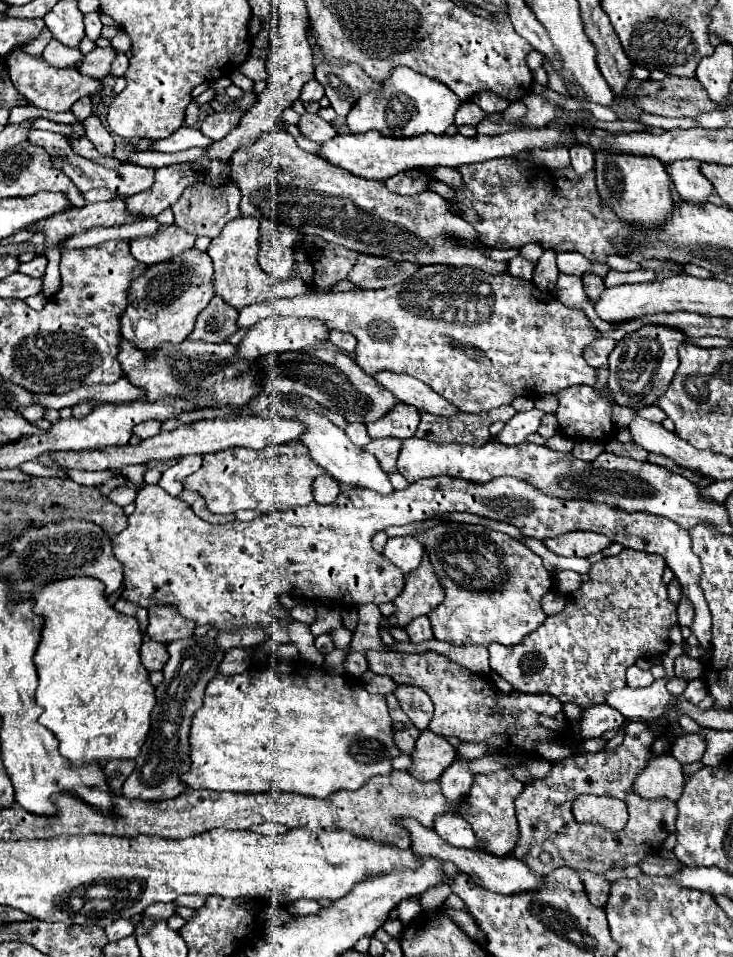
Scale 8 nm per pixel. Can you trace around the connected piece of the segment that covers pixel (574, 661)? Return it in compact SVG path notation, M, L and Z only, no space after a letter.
M623 549L617 557L605 557L601 563L595 563L589 571L589 577L591 581L589 583L583 583L579 591L575 591L569 599L567 599L567 605L561 613L557 615L551 615L543 621L541 627L537 627L531 635L525 635L521 643L517 645L501 645L501 643L491 643L489 645L489 655L491 655L491 669L501 675L505 681L509 681L513 685L515 691L519 693L549 693L553 697L557 697L561 703L569 701L569 703L575 703L579 707L591 707L591 705L599 705L599 703L605 703L605 693L609 693L611 689L619 689L619 687L625 687L625 669L631 667L635 663L637 657L643 657L647 655L647 659L653 659L657 655L663 655L667 649L669 649L669 641L667 641L667 633L669 633L669 627L673 623L677 623L677 607L673 603L669 603L667 599L667 587L663 583L663 569L665 569L665 559L661 555L655 555L655 553L643 553L643 551L635 551L635 549Z

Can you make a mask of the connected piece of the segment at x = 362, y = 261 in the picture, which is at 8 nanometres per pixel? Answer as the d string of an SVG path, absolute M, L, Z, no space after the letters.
M359 255L357 263L347 275L347 281L355 283L361 289L381 289L381 287L401 283L403 279L411 277L417 269L419 265L409 261L393 263L391 259L385 259L385 257Z

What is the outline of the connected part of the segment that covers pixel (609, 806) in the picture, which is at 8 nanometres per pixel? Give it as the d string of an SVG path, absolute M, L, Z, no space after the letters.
M581 795L579 799L575 799L573 803L573 815L579 823L591 823L595 821L595 824L600 824L607 827L610 831L619 831L625 827L628 821L628 810L626 804L613 797L597 797L597 795Z

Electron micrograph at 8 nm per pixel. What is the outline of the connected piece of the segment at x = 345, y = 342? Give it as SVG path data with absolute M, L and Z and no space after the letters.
M331 331L329 335L329 341L339 349L339 351L345 351L345 353L353 353L355 351L355 337L351 337L349 333L343 333L343 331Z

